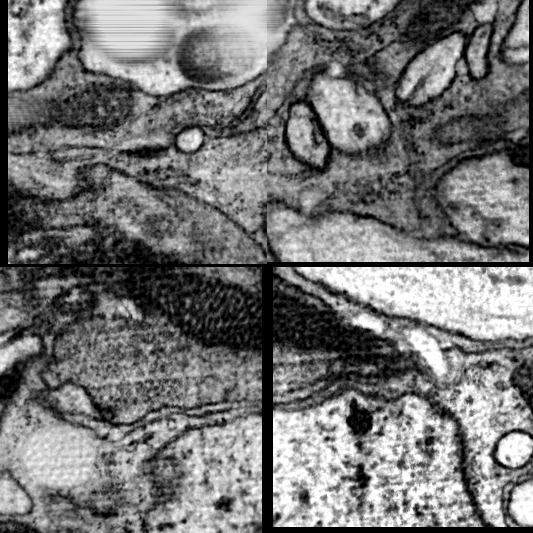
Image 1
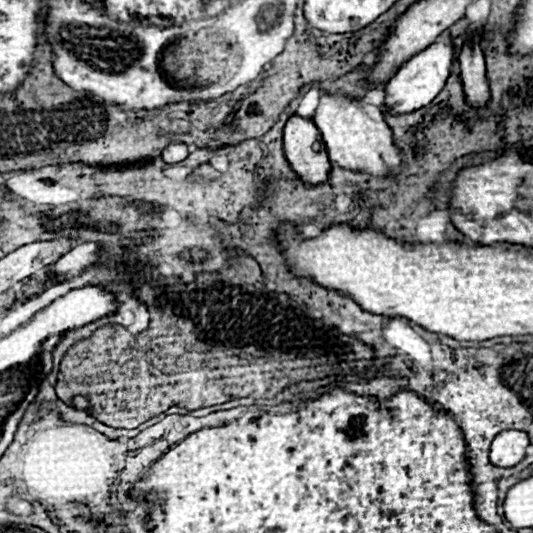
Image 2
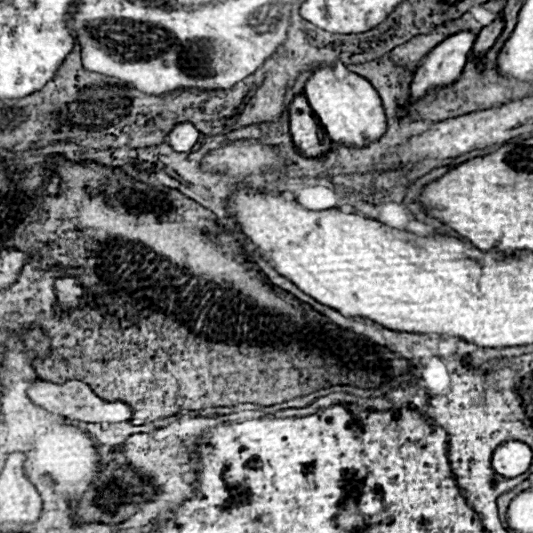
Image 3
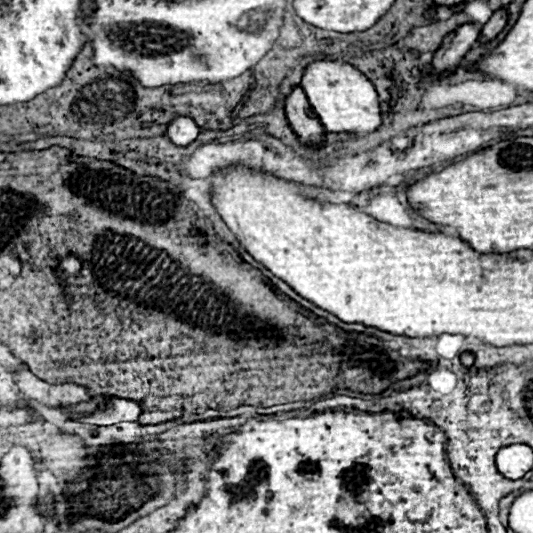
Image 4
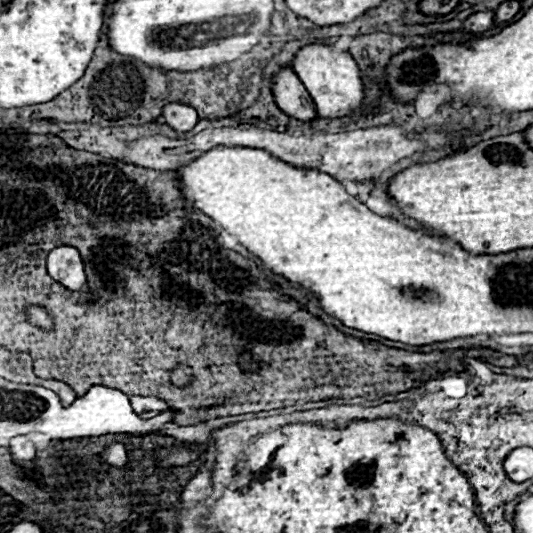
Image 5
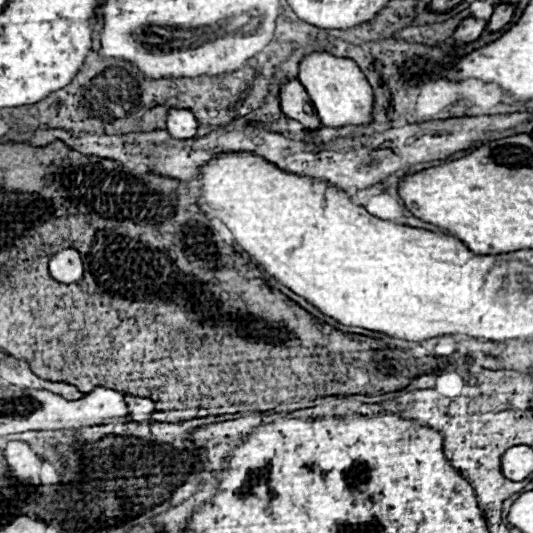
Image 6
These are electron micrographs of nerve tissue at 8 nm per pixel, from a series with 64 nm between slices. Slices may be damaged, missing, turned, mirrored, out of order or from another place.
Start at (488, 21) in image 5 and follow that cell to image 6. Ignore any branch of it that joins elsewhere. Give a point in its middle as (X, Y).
(470, 30)

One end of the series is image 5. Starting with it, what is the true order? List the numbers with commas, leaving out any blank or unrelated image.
5, 6, 4, 3, 1, 2

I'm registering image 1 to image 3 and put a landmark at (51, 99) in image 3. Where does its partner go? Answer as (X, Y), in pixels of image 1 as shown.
(58, 96)

